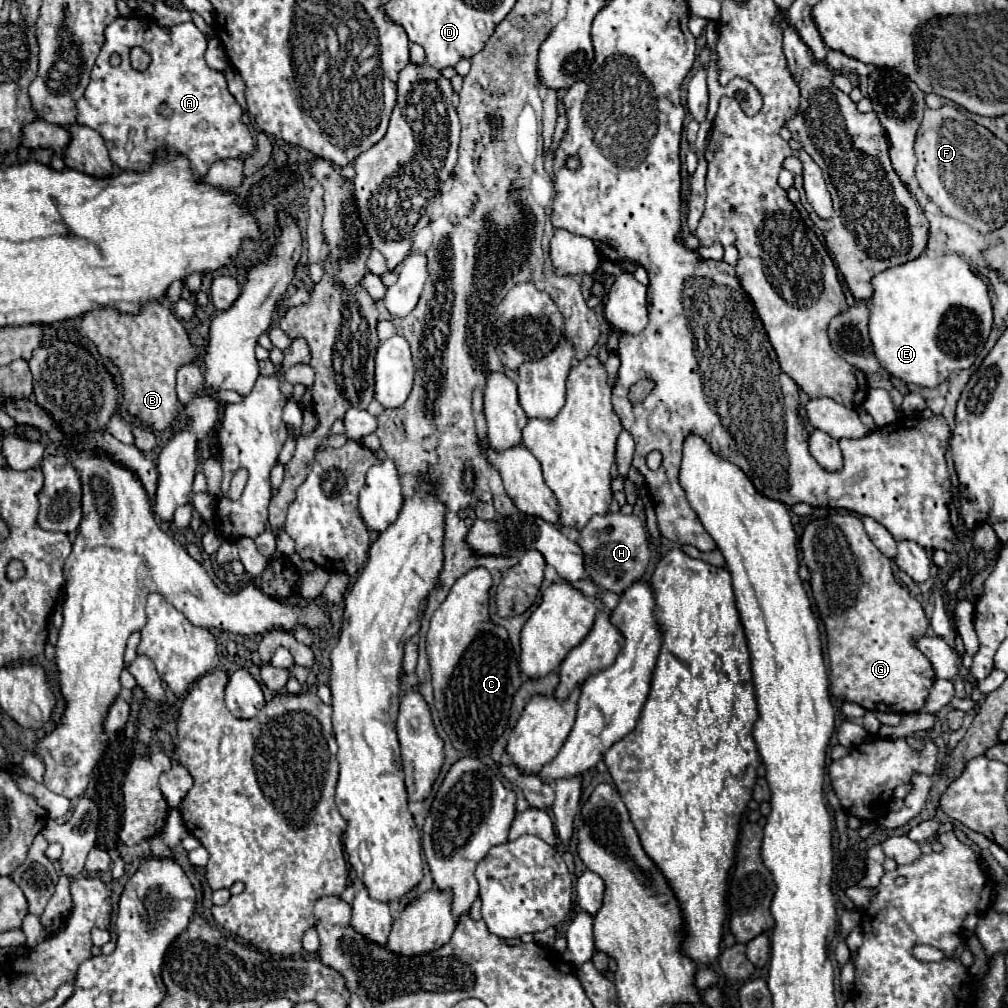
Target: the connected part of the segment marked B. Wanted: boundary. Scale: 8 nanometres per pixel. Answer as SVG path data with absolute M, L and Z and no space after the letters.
M148 302L136 316L118 314L114 308L92 310L84 314L80 332L96 344L102 358L112 360L118 368L126 410L154 432L168 430L176 422L180 408L174 390L176 372L180 366L196 362L202 354L202 348L190 342L184 324L176 320L170 308L160 302Z

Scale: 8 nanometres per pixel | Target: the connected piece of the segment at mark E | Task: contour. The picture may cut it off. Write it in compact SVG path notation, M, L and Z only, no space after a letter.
M920 254L918 258L906 262L906 264L898 264L894 268L888 268L880 274L874 276L872 280L874 284L874 296L872 296L872 306L870 306L870 338L872 338L872 346L876 352L876 358L880 360L880 364L884 364L884 370L890 376L896 376L900 380L904 380L906 384L916 384L916 386L926 386L926 388L934 388L938 384L942 384L944 380L948 380L948 376L956 370L964 370L970 368L976 360L976 356L980 354L980 350L984 348L988 334L992 330L992 304L990 304L990 294L988 294L988 286L984 280L980 280L972 270L970 264L960 258L958 254L946 254L946 256L936 256L930 258L926 254Z

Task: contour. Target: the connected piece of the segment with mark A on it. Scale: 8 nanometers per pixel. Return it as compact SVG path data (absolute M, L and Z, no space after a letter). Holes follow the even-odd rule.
M130 16L130 18L116 18L116 20L106 28L104 34L106 34L106 42L102 44L102 50L100 50L100 54L98 54L98 58L96 58L96 64L94 64L92 72L90 72L90 84L88 84L84 96L78 100L76 106L78 106L78 122L84 124L84 126L90 126L92 130L96 130L96 132L104 138L106 148L108 148L108 152L110 152L110 160L112 160L120 170L132 170L132 168L136 168L136 172L140 172L140 168L148 168L148 160L152 160L152 148L160 148L160 144L164 144L164 148L172 148L172 152L180 152L180 154L188 156L188 158L192 160L192 170L194 170L196 176L200 176L200 178L206 176L210 164L216 162L216 160L242 158L242 156L248 156L248 154L254 152L252 134L250 134L248 126L242 124L242 120L240 120L242 108L238 106L238 102L234 100L234 96L228 92L224 74L208 68L208 64L206 64L206 60L204 60L206 36L194 26L194 22L184 22L184 24L178 24L178 26L160 26L160 24L156 24L156 22L152 20L152 16ZM132 46L140 46L140 48L144 48L144 50L150 54L152 64L148 66L148 70L138 72L138 70L134 70L134 68L130 66L128 54L130 54L130 48L132 48ZM112 54L120 54L122 62L120 62L118 66L110 66L108 58L110 58Z

